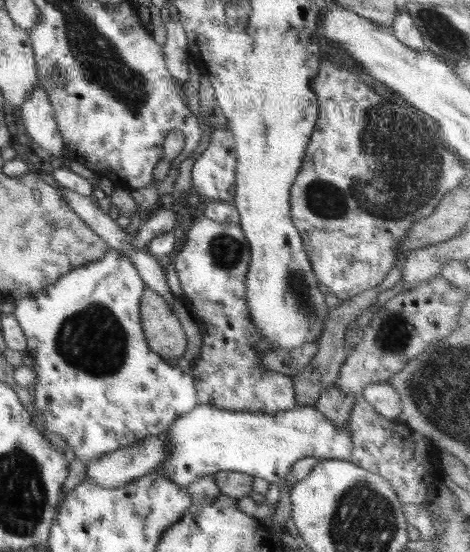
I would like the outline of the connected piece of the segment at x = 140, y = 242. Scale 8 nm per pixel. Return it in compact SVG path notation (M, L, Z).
M161 206L161 209L154 217L142 222L136 237L130 237L129 245L134 251L146 251L147 246L152 242L153 237L159 237L164 232L174 231L177 213L172 207Z

